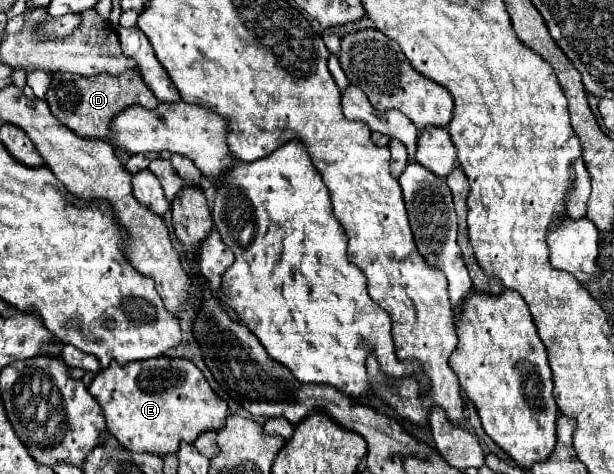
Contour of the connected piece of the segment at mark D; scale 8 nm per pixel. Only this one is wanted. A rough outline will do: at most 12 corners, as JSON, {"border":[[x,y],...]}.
{"border":[[136,69],[94,77],[52,73],[44,101],[82,137],[158,99]]}

